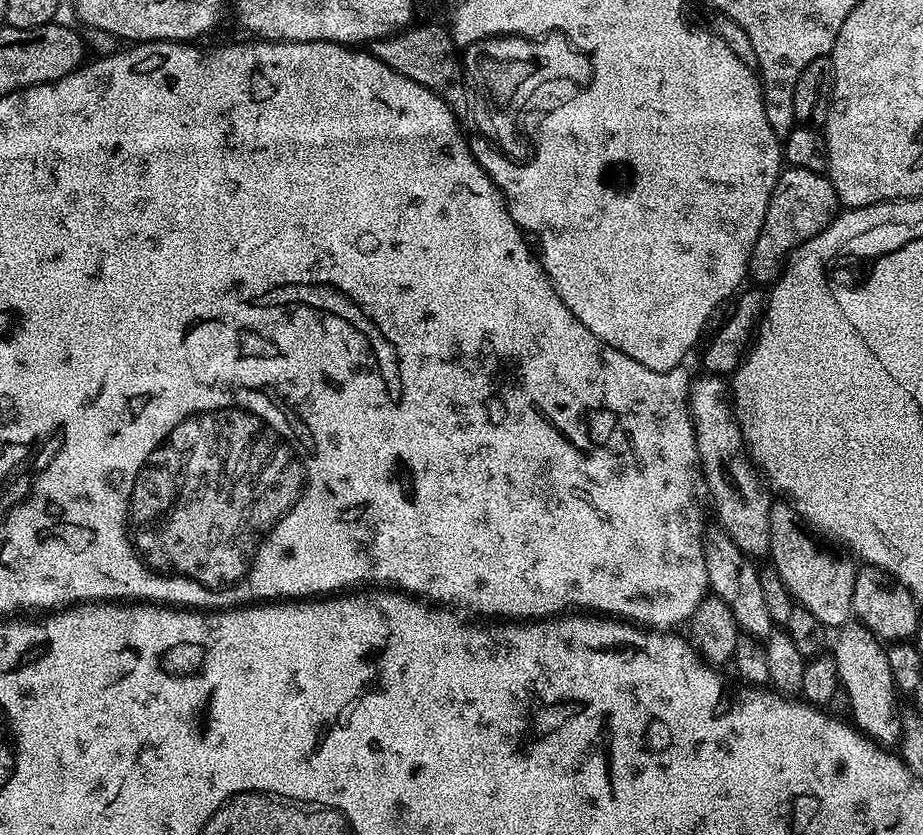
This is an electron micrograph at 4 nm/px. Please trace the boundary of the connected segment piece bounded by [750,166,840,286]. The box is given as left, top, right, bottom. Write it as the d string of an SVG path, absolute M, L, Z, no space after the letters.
M791 166L783 169L766 206L766 218L758 234L758 242L754 242L751 279L765 286L771 285L780 275L791 251L817 236L826 225L832 223L839 208L837 192L825 173Z

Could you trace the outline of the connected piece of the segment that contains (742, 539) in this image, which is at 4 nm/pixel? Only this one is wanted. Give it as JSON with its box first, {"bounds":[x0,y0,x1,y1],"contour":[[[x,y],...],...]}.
{"bounds":[688,374,774,558],"contour":[[[711,374],[701,375],[701,380],[693,379],[688,394],[688,408],[692,412],[692,424],[696,428],[696,449],[700,455],[699,469],[702,473],[706,492],[712,495],[716,503],[716,516],[720,519],[723,535],[734,542],[734,546],[748,558],[769,555],[770,546],[770,514],[774,503],[773,497],[768,497],[769,489],[760,488],[762,477],[752,462],[748,449],[744,447],[744,439],[740,428],[736,425],[736,418],[732,410],[729,397],[726,395],[726,384],[719,376]]]}

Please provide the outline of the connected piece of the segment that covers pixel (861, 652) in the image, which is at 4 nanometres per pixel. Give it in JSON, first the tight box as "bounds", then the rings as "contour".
{"bounds":[830,622,902,750],"contour":[[[859,622],[845,624],[843,628],[835,633],[835,636],[836,645],[831,645],[830,655],[836,662],[840,687],[846,690],[850,698],[851,723],[859,731],[863,732],[869,740],[872,740],[873,743],[889,750],[895,749],[901,741],[902,720],[899,715],[896,717],[896,699],[898,699],[898,693],[885,645],[876,639],[875,634],[870,629],[864,627]]]}

